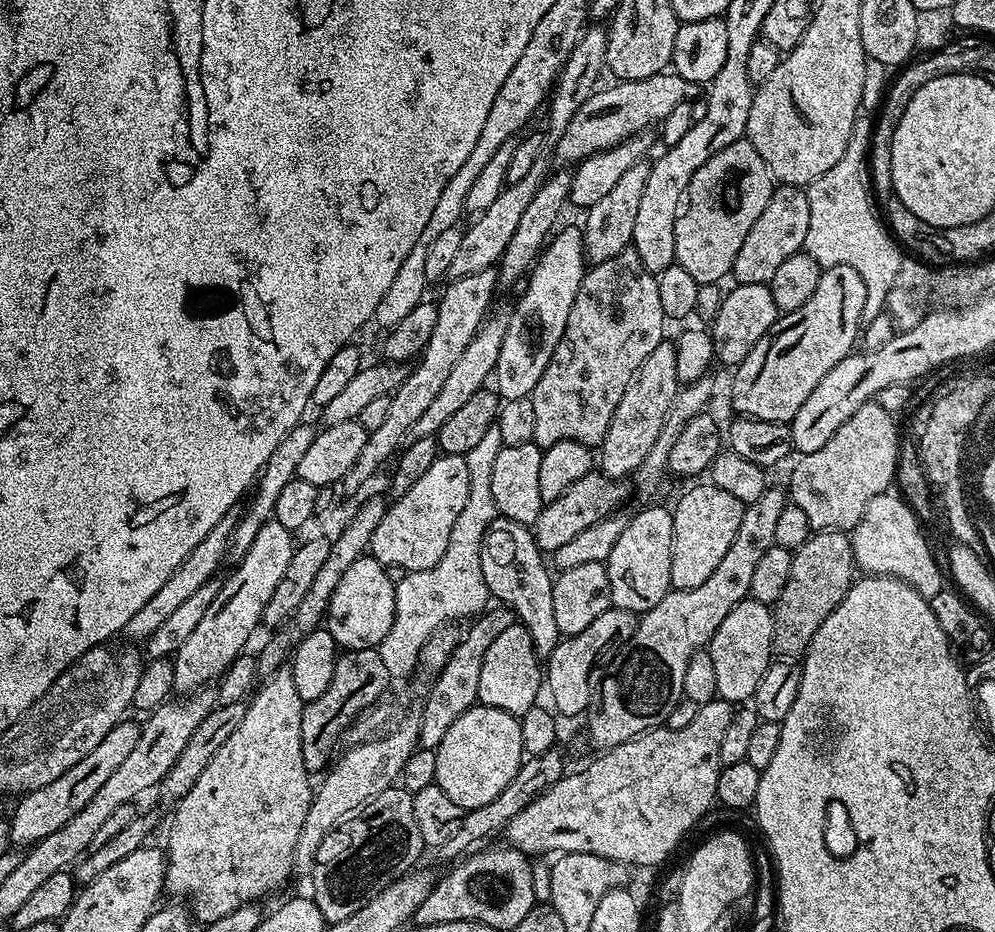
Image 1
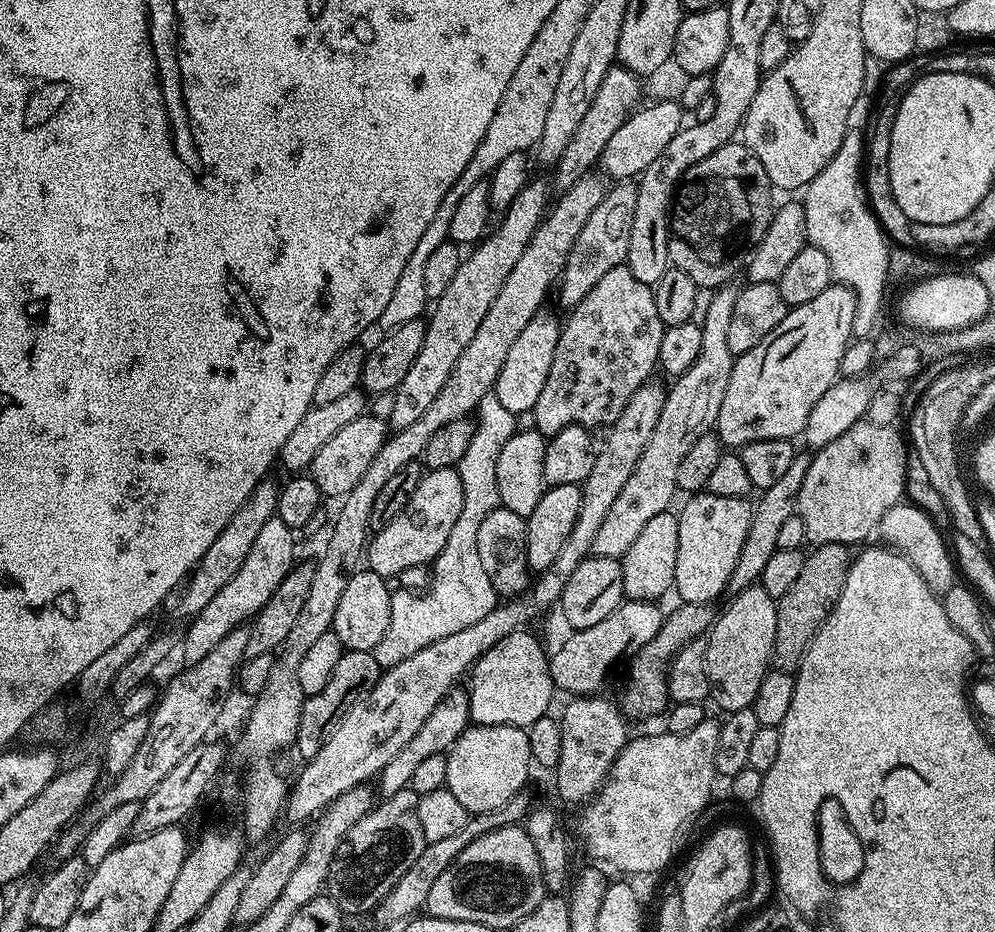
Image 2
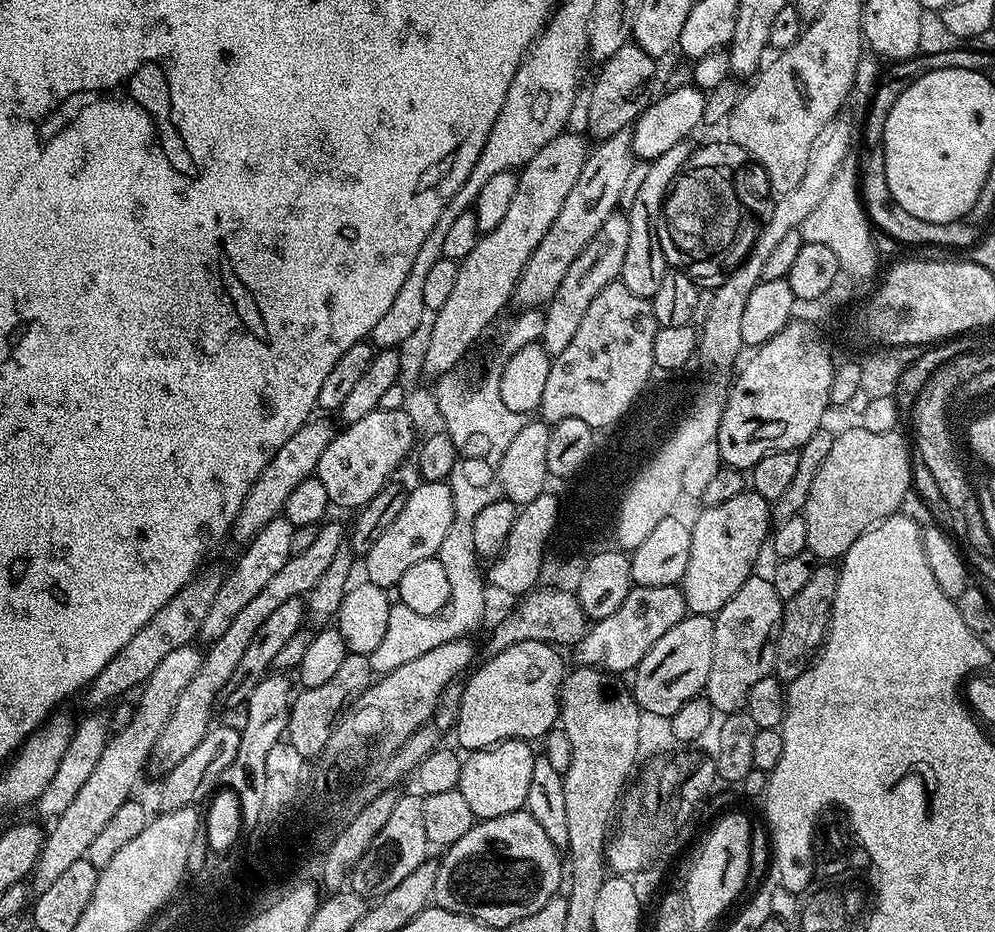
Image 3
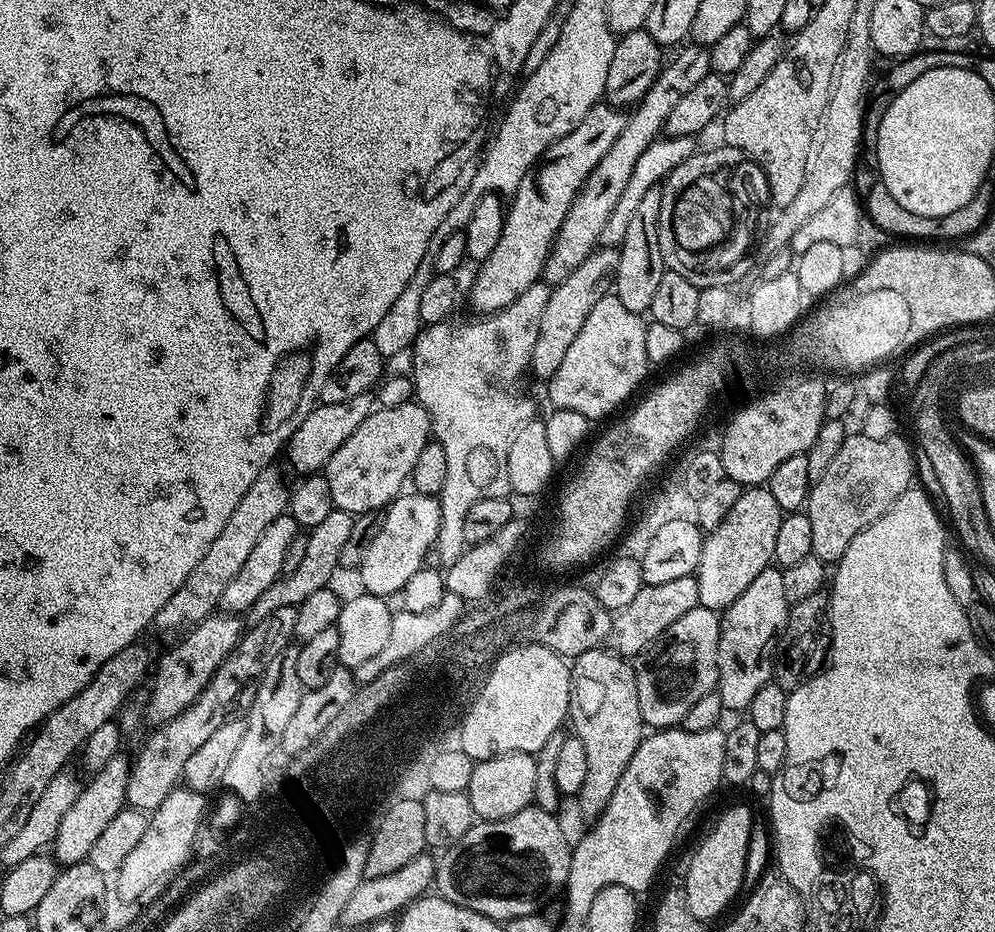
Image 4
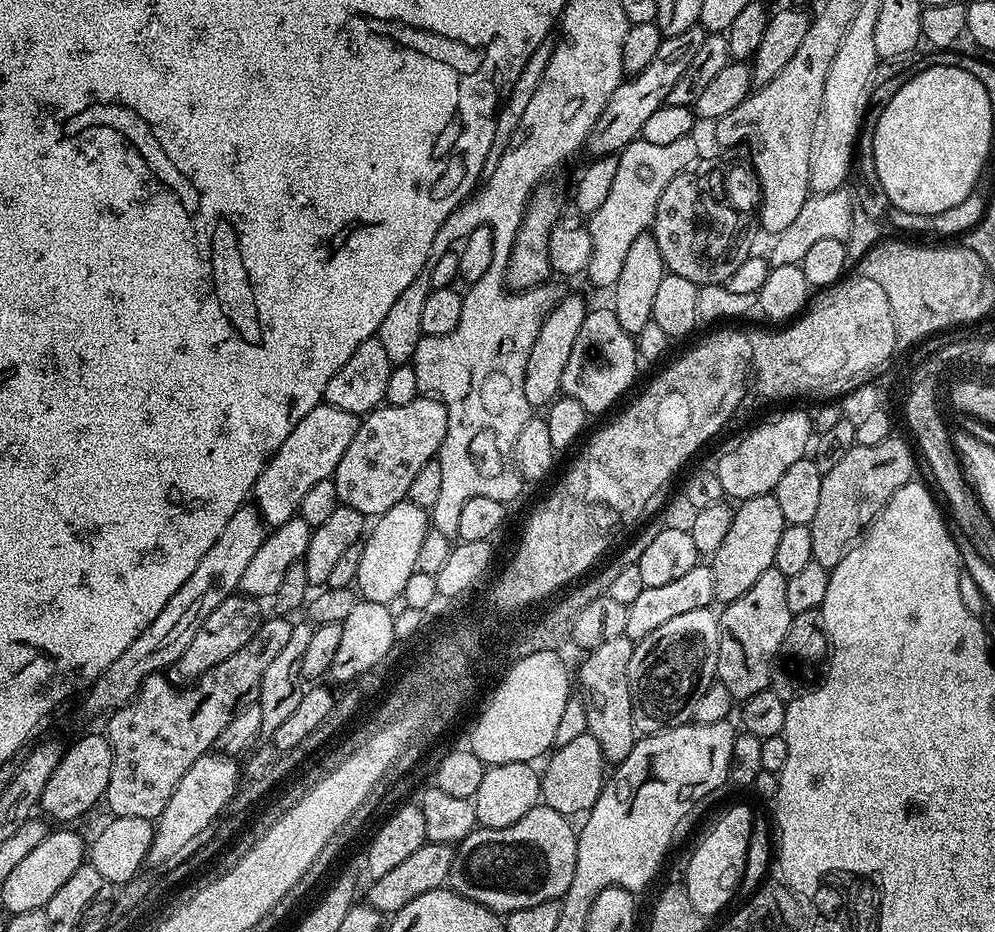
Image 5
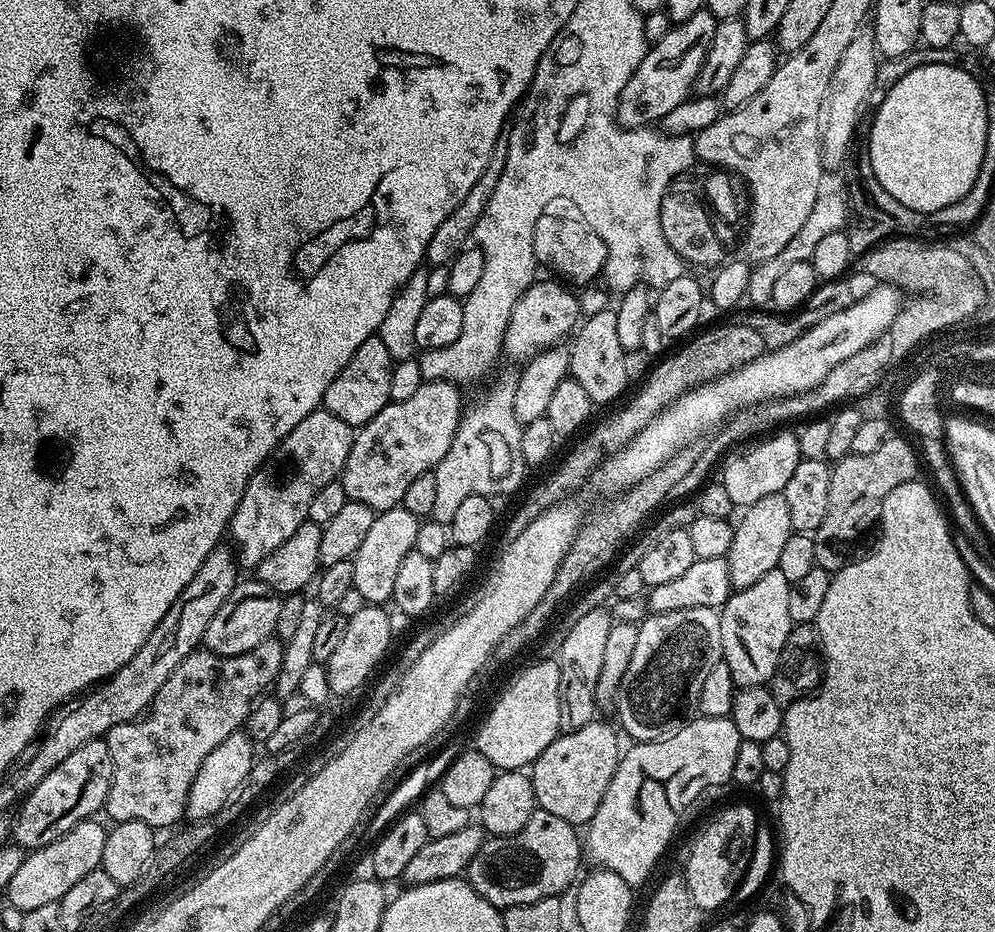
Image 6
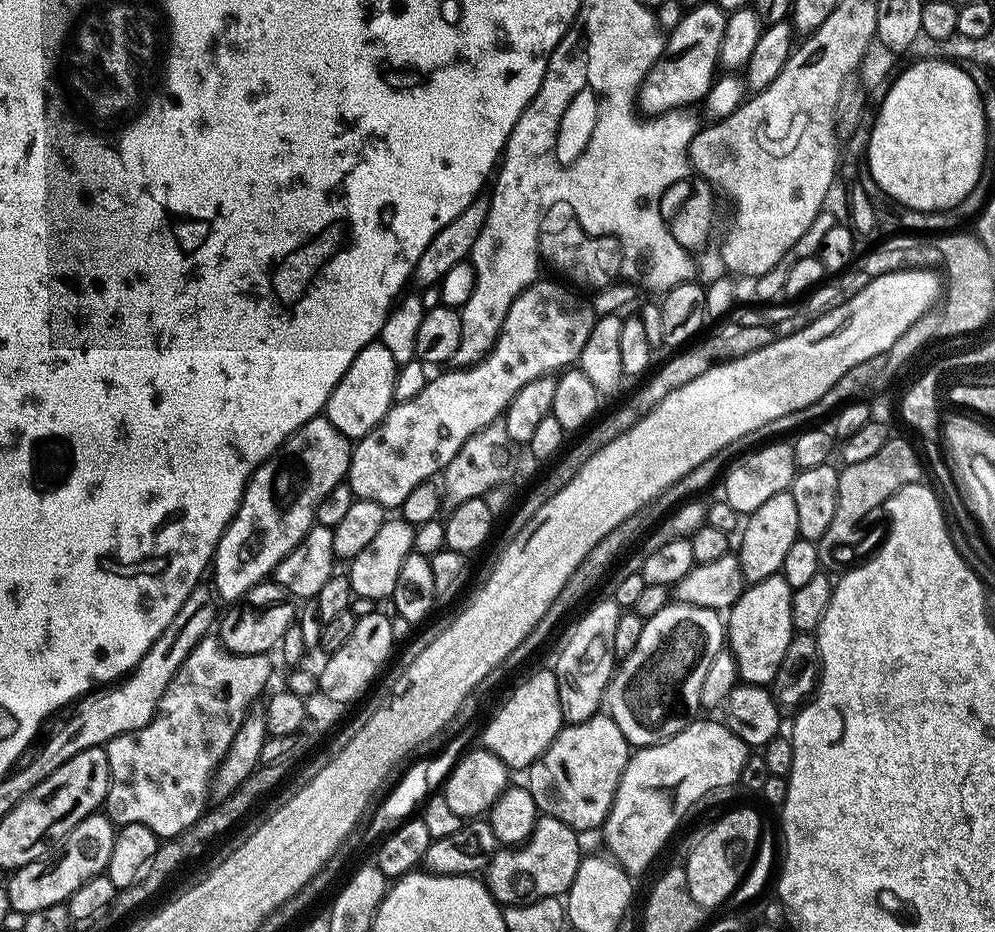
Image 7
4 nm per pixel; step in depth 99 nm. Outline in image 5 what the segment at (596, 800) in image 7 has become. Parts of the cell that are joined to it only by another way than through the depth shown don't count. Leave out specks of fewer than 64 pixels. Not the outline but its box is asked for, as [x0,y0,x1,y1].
[540,731,606,818]

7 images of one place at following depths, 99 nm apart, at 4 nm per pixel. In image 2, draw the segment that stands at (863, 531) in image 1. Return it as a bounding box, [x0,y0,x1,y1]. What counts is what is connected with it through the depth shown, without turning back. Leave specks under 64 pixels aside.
[878,502,958,594]

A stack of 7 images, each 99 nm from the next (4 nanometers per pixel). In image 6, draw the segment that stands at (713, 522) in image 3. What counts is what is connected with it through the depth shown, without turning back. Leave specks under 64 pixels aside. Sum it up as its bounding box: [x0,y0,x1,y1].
[726,492,793,589]

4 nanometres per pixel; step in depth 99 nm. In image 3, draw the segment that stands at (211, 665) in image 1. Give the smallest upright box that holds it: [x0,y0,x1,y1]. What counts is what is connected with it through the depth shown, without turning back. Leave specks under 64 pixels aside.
[199,514,294,642]

